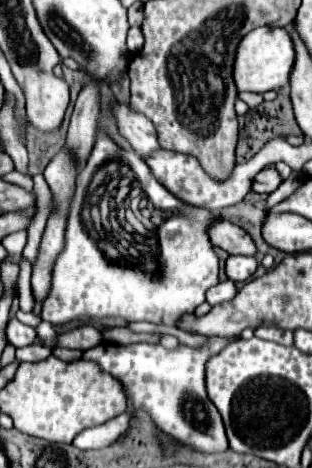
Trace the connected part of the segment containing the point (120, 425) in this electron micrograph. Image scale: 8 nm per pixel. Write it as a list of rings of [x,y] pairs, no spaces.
[[[129,412],[109,420],[105,424],[99,424],[99,426],[93,426],[93,428],[85,428],[83,432],[79,432],[75,436],[73,446],[81,448],[81,450],[105,448],[105,446],[113,444],[127,430],[127,424],[129,424]]]

